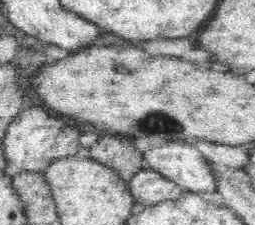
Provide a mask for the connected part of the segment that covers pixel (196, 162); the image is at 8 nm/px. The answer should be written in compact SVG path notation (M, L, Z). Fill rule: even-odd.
M168 141L161 147L142 153L149 168L175 182L185 192L215 193L217 179L211 163L196 149L180 141Z

